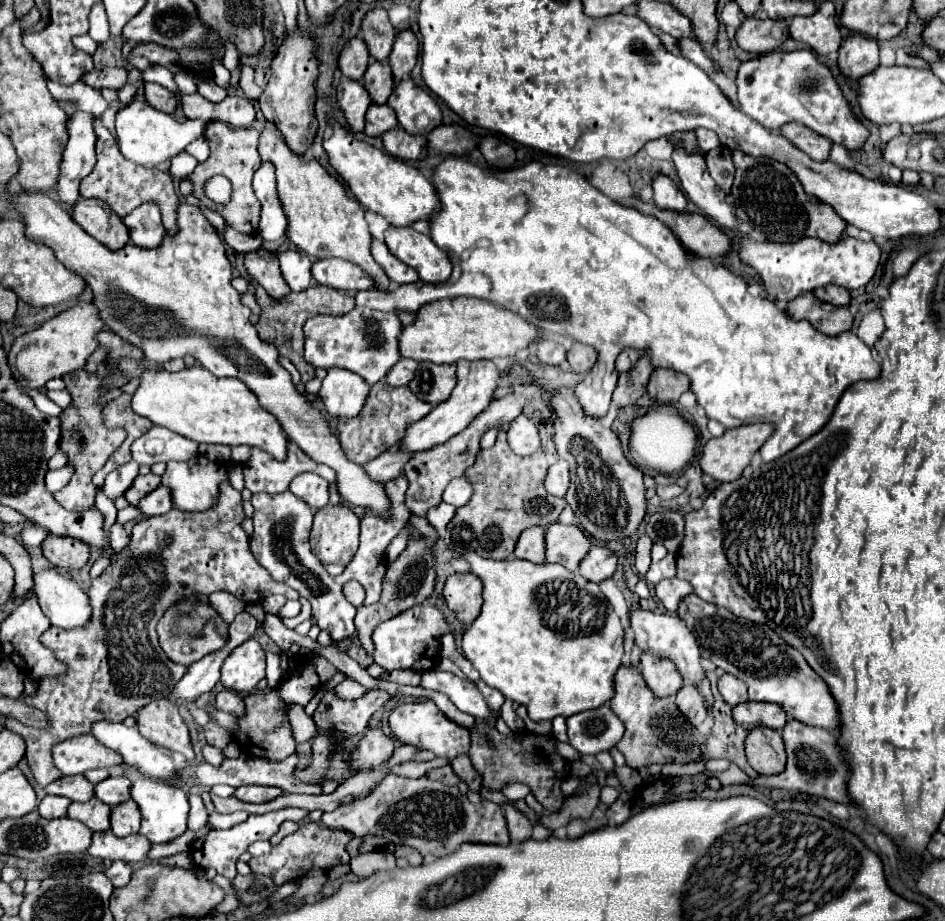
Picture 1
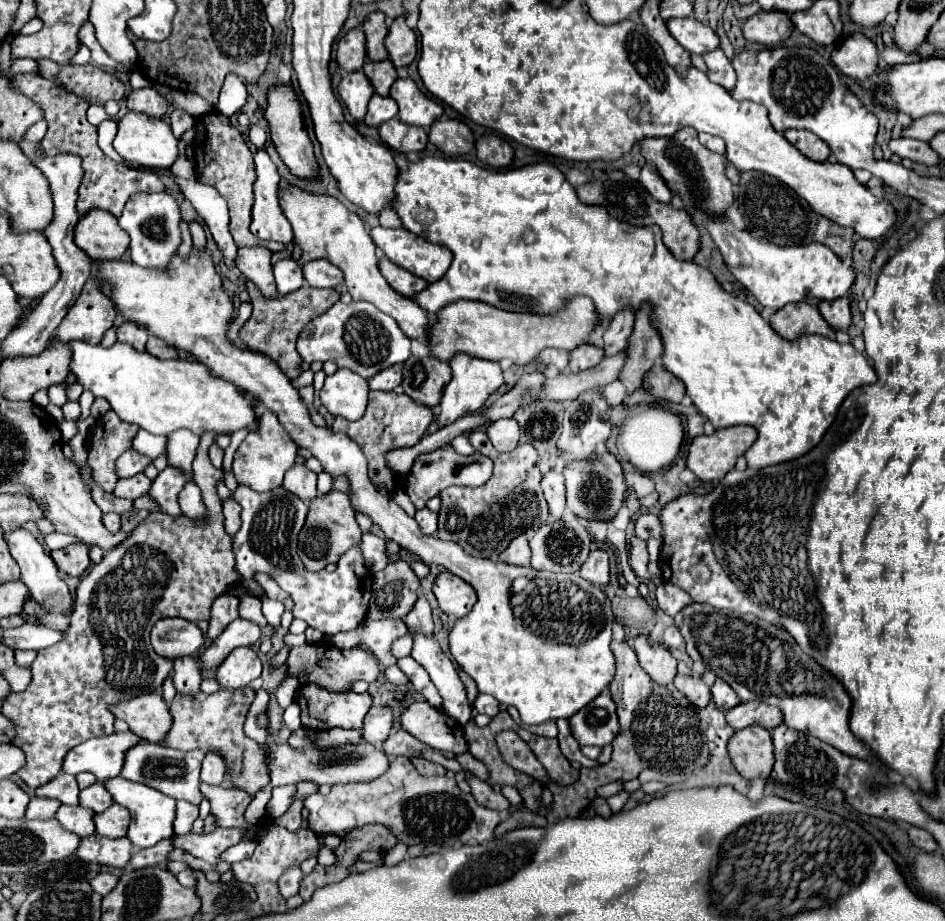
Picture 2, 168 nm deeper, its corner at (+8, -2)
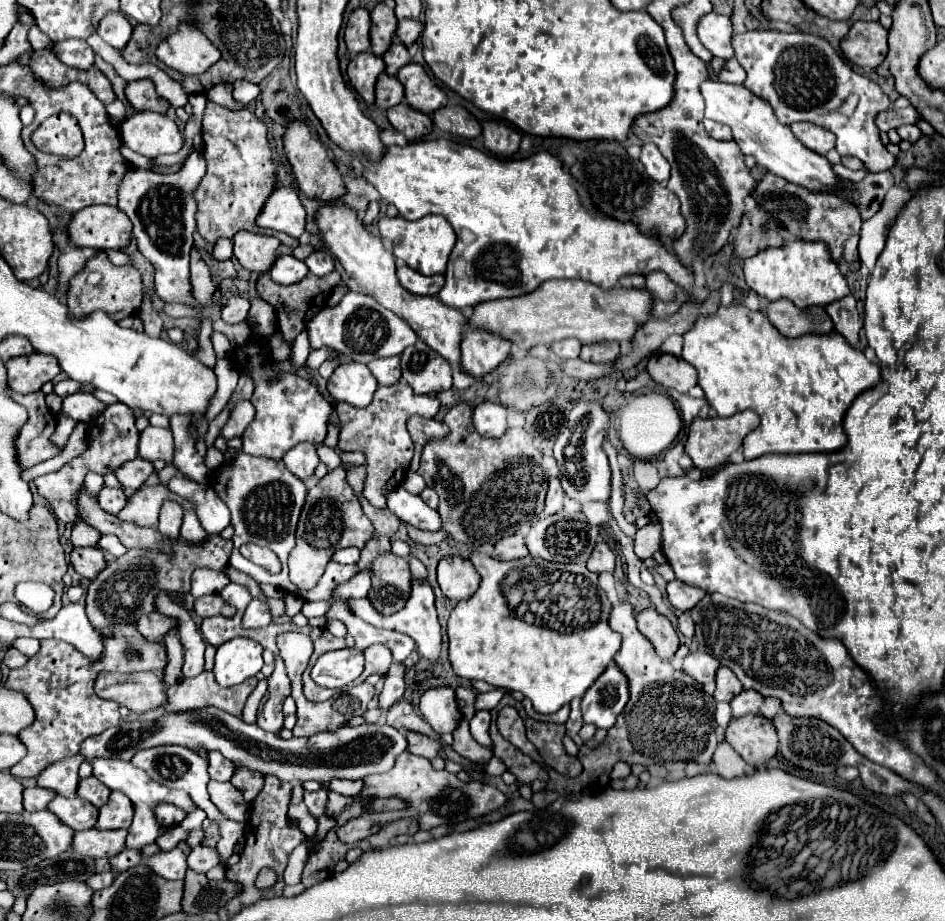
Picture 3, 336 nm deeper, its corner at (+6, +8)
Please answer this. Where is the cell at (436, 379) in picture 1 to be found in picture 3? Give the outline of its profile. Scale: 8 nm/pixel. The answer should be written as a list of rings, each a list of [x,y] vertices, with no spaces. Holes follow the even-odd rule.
[[[422,340],[402,352],[402,378],[414,394],[438,394],[452,386],[452,368]]]

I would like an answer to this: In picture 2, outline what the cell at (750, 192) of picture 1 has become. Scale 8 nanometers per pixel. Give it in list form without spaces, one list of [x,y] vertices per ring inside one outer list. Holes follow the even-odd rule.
[[[742,172],[738,192],[740,194],[736,196],[736,202],[738,202],[740,214],[744,216],[746,228],[756,238],[760,238],[764,242],[788,244],[788,246],[820,242],[820,244],[828,246],[842,260],[852,254],[854,230],[838,226],[838,224],[830,222],[828,218],[818,216],[808,206],[808,202],[800,200],[798,194],[794,190],[790,190],[788,186],[784,186],[780,180],[776,180],[776,178],[768,176],[768,174],[760,174],[760,172]]]

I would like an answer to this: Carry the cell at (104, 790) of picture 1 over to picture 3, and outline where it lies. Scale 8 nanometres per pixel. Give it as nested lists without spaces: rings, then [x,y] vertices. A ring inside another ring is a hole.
[[[90,776],[90,778],[80,780],[80,784],[78,784],[78,796],[82,800],[86,800],[86,802],[90,802],[90,804],[94,804],[94,806],[100,808],[102,804],[106,804],[106,800],[110,796],[110,788],[106,788],[98,778]]]

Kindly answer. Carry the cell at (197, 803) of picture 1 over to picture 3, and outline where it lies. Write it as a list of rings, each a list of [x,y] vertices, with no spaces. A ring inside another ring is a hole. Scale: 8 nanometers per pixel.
[[[158,804],[158,808],[154,808],[154,814],[156,814],[158,822],[166,828],[176,826],[186,818],[186,812],[178,806],[172,806],[172,804]]]

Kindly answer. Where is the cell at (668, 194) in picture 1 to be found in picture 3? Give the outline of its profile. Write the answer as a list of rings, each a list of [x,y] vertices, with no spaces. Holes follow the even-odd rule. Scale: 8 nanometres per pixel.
[[[644,144],[642,146],[642,154],[640,154],[640,162],[646,168],[646,174],[652,180],[658,180],[660,184],[666,184],[670,178],[670,164],[668,160],[658,152],[658,148],[654,144]]]

